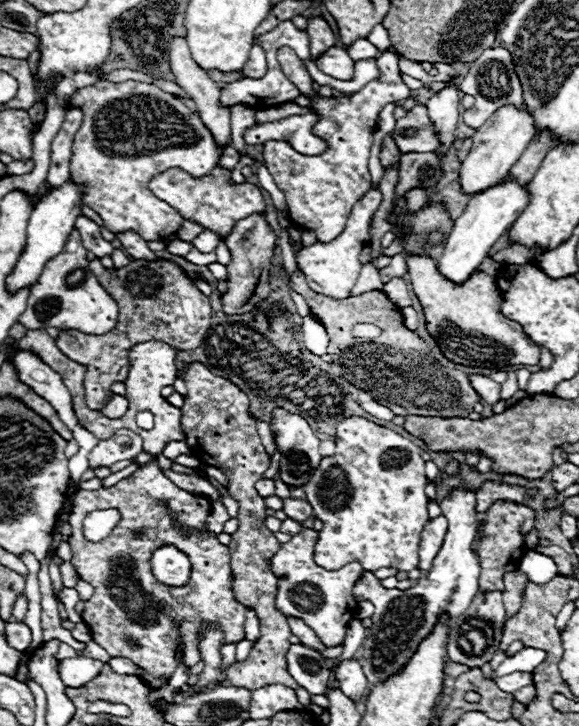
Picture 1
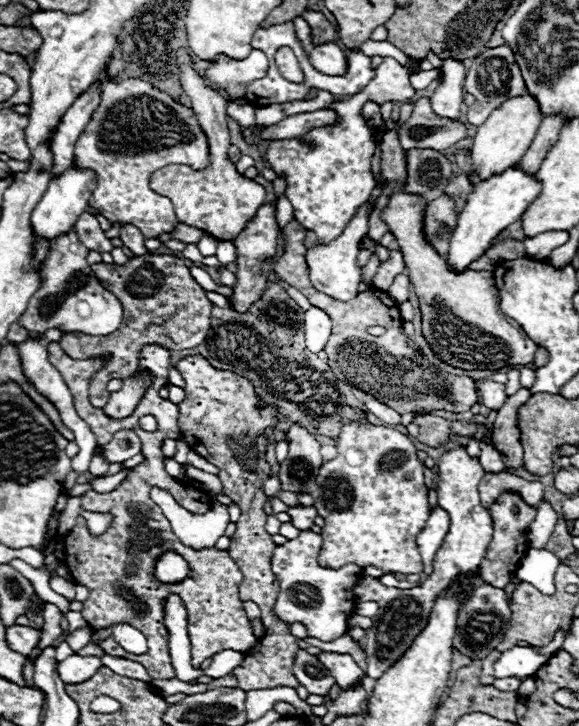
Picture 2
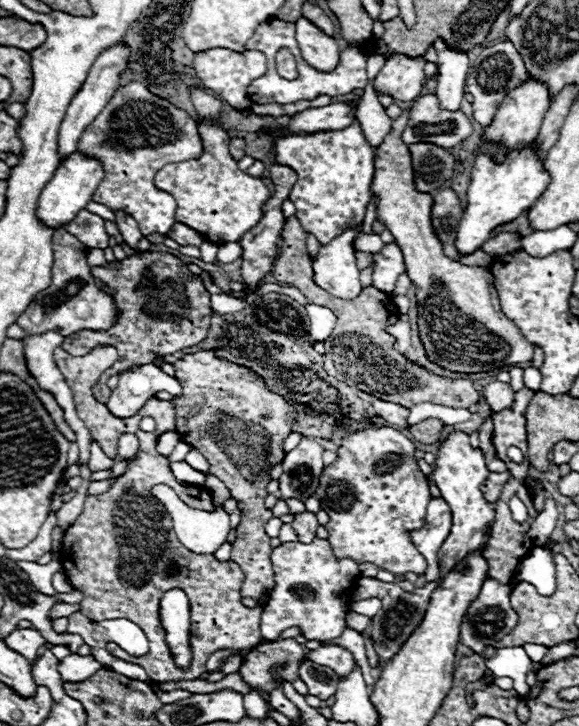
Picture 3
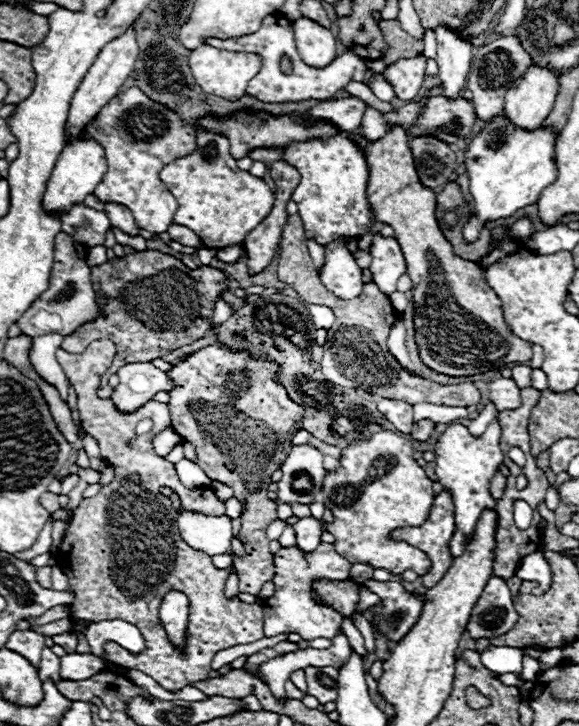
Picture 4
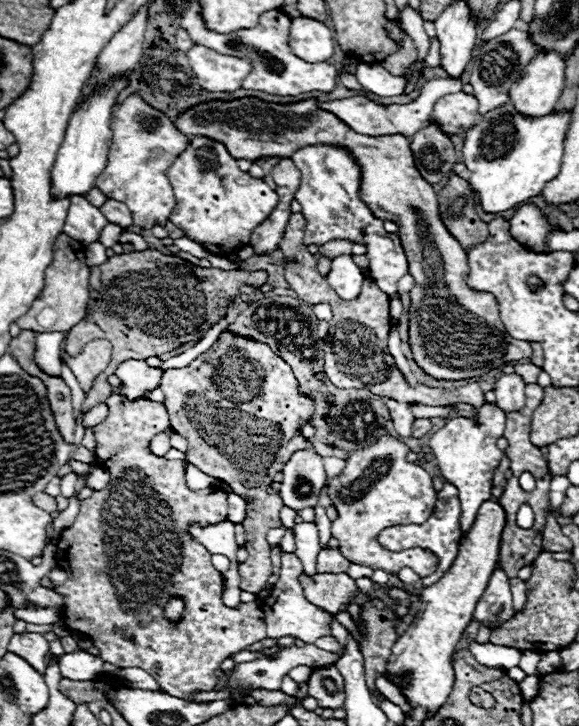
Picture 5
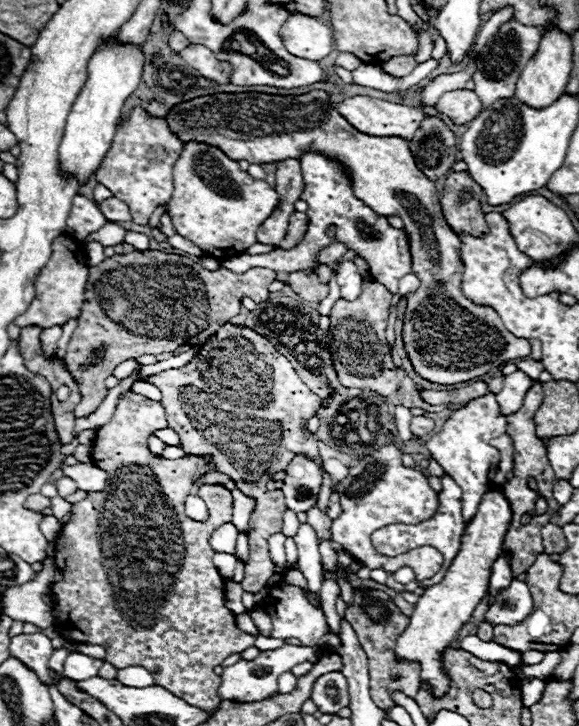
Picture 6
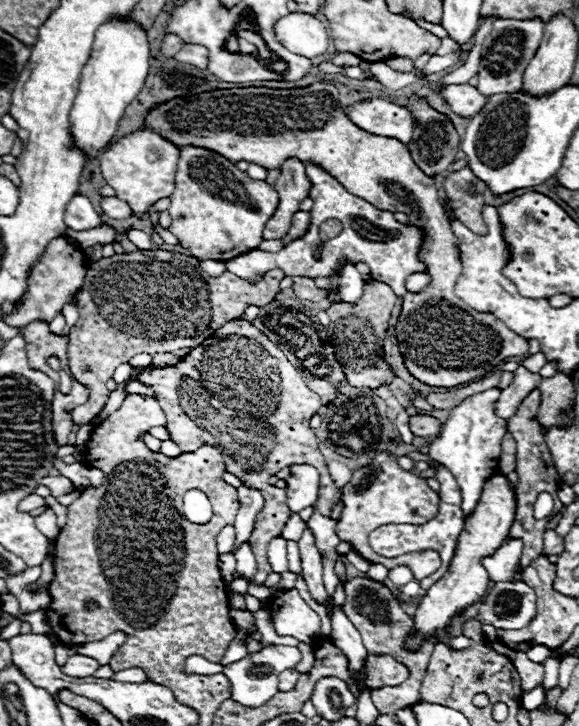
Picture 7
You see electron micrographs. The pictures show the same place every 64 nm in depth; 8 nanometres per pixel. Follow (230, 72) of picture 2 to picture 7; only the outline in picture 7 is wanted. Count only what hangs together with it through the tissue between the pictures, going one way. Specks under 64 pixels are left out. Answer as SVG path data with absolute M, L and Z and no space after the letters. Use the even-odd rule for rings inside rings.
M186 44L178 54L174 54L174 58L198 68L208 68L208 50L198 44Z

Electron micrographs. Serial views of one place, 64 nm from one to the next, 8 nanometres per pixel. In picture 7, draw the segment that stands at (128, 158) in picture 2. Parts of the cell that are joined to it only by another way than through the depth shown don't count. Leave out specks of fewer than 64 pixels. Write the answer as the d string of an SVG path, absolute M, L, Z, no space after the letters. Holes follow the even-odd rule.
M140 128L132 134L122 136L110 150L102 154L100 174L106 180L106 184L116 190L116 196L128 202L132 214L142 218L152 212L152 206L160 198L168 198L172 194L178 156L180 156L180 148L174 146L172 142L166 142L162 134L150 128Z

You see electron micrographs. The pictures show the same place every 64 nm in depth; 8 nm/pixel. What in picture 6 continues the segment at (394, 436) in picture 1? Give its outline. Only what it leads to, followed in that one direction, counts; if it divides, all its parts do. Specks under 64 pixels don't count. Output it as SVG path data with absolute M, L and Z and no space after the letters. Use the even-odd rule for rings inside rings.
M394 444L380 446L374 454L366 454L360 458L356 468L348 470L348 476L334 486L334 494L338 496L338 504L342 514L332 520L330 532L332 540L342 544L344 552L348 552L354 560L362 562L368 568L384 568L388 574L396 572L402 566L414 570L416 580L424 580L434 576L440 570L442 554L434 548L418 548L398 556L384 556L374 550L370 542L370 534L388 524L418 524L434 516L438 508L438 494L430 488L428 476L416 468L406 468L402 464L402 450Z

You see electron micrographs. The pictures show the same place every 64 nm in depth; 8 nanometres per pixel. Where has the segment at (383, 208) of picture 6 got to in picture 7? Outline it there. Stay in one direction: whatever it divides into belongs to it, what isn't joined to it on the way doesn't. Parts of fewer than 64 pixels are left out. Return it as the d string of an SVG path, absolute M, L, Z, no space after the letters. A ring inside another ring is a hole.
M312 84L308 88L292 88L292 90L270 90L270 88L230 88L230 90L212 90L202 92L196 96L184 96L174 98L160 108L152 110L144 124L152 126L154 130L162 132L170 142L176 146L202 146L210 148L222 156L226 156L230 162L252 162L264 168L280 168L280 164L288 158L298 158L302 162L316 162L322 168L326 168L332 176L336 176L350 192L354 192L358 198L366 198L366 202L378 206L378 210L392 210L392 212L404 212L408 216L410 226L418 226L424 232L422 250L418 252L422 262L426 264L426 274L430 276L430 284L420 292L408 292L402 296L402 312L400 320L396 324L396 338L400 352L404 356L406 368L414 378L418 378L424 384L430 386L458 386L474 378L482 378L490 370L494 370L500 362L506 362L514 356L526 356L528 354L528 340L514 334L510 328L506 328L494 314L490 312L478 312L470 306L466 306L454 292L456 280L462 274L460 264L460 250L458 250L458 238L452 234L450 222L444 214L442 202L436 192L434 178L428 178L412 160L406 144L394 140L376 136L370 132L360 130L354 126L348 116L342 112L340 104L330 98L336 96L338 90L330 84Z

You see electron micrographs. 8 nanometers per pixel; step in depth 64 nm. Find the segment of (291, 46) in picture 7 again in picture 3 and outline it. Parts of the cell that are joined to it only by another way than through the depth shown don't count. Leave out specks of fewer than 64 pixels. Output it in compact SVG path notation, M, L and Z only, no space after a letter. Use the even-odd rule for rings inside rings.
M306 18L296 20L296 40L302 58L316 70L334 70L340 62L340 50L334 38L326 36Z

